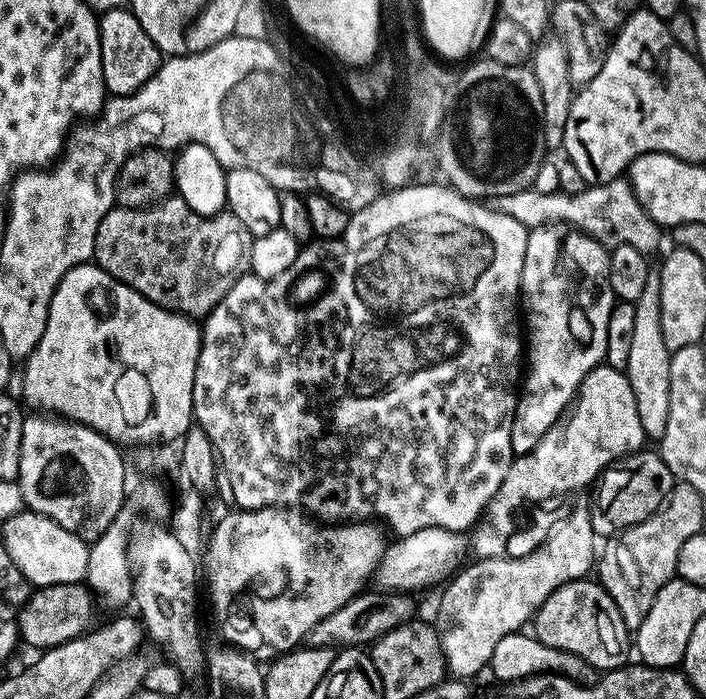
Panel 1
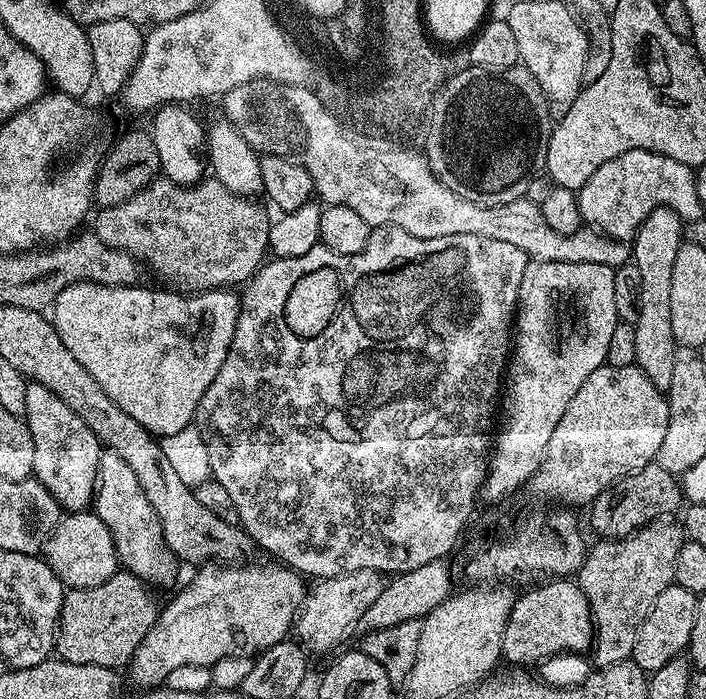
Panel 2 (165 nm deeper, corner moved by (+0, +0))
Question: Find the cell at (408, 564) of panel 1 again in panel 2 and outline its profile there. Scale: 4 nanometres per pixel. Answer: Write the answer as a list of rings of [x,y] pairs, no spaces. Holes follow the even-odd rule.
[[[354,570],[334,578],[317,579],[307,589],[300,611],[296,613],[294,636],[309,653],[328,652],[340,644],[355,629],[358,618],[366,614],[367,608],[382,594],[385,577],[374,570]]]

